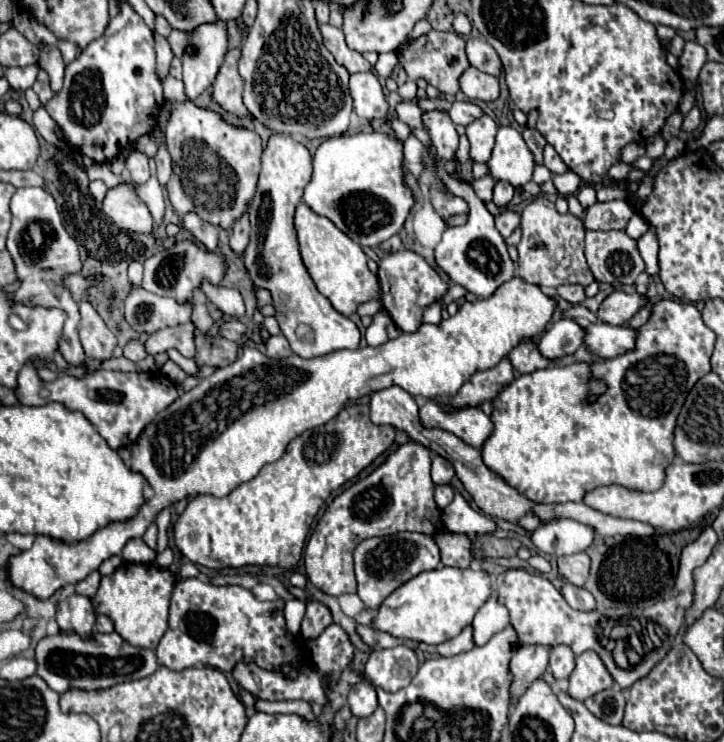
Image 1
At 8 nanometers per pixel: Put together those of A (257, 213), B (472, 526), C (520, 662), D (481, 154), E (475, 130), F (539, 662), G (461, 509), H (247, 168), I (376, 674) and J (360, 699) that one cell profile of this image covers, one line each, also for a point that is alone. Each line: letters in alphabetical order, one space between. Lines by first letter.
A
B G
C F
D E
H
I
J

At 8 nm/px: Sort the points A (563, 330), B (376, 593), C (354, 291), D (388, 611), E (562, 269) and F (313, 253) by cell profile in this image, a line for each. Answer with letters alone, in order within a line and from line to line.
A
B
C F
D
E

